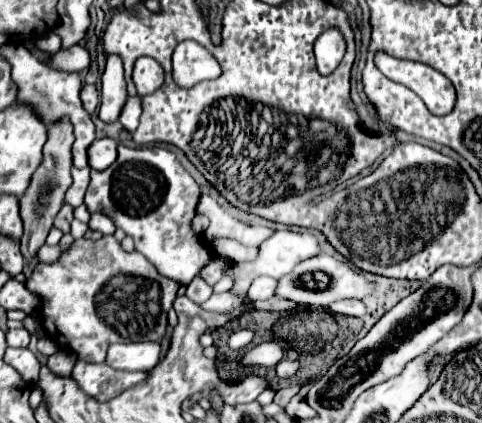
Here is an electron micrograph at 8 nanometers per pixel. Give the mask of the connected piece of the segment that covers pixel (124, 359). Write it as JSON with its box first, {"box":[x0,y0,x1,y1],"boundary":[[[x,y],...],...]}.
{"box":[106,342,162,370],"boundary":[[[126,342],[108,348],[106,364],[116,370],[150,370],[162,358],[160,342]]]}

